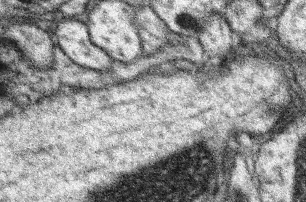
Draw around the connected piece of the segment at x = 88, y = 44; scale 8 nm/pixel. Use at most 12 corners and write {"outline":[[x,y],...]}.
{"outline":[[76,18],[51,26],[55,46],[72,61],[108,70],[113,59]]}

